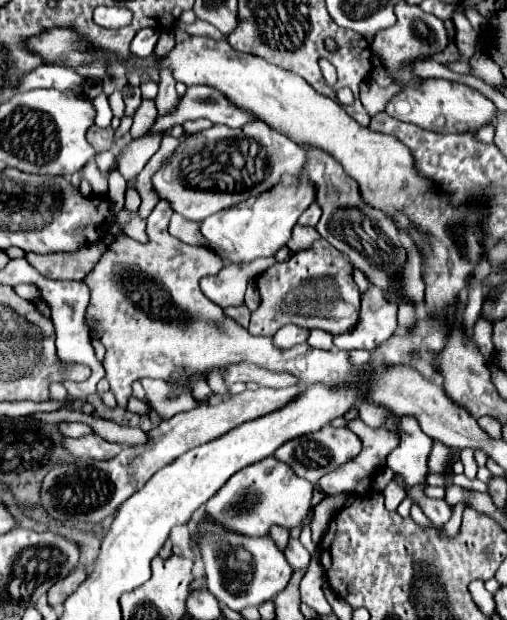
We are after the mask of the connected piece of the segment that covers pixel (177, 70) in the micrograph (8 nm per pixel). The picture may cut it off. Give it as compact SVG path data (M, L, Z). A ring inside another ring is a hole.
M192 36L190 40L176 44L168 52L168 58L156 58L154 52L152 58L136 58L130 52L124 62L117 61L115 56L109 57L112 64L104 74L106 94L128 86L126 72L134 66L154 70L160 70L160 66L172 66L172 76L176 82L184 82L186 86L212 86L220 90L228 102L240 106L240 110L248 110L252 116L264 120L270 128L284 134L292 142L300 146L308 142L308 146L320 146L320 150L328 150L332 158L344 166L344 172L358 182L360 194L368 204L380 206L382 210L404 210L420 230L408 236L418 248L422 248L422 244L430 246L430 252L424 256L428 316L444 314L444 306L456 302L460 290L466 286L466 278L484 258L486 242L482 242L482 234L476 230L480 214L474 206L470 208L470 204L464 204L450 208L448 198L440 198L432 184L418 176L412 154L400 140L360 126L338 102L312 90L312 86L308 86L308 82L298 74L274 66L264 58L236 52L226 40L216 42L206 36Z

